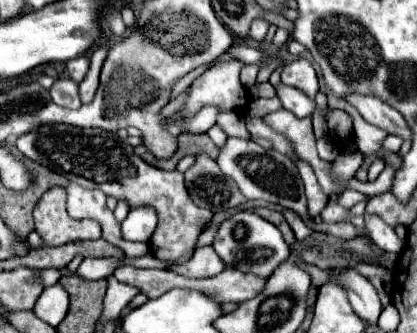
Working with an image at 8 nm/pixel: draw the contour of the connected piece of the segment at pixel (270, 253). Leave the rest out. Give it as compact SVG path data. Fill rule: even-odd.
M248 210L236 212L232 218L220 224L212 248L228 268L236 268L260 278L268 278L290 256L290 246L284 242L280 230L268 220L260 218L256 212Z

